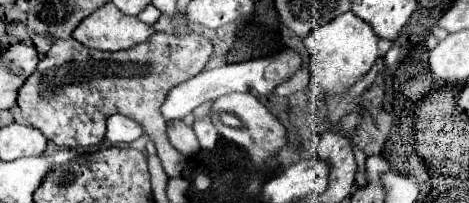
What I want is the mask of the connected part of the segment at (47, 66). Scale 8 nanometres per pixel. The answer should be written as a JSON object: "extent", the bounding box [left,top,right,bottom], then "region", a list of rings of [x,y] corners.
{"extent":[18,32,212,176],"region":[[[154,32],[148,42],[120,52],[90,50],[74,38],[56,40],[36,72],[18,90],[18,106],[24,120],[60,148],[100,146],[106,134],[106,120],[112,114],[122,114],[138,122],[144,134],[150,136],[166,174],[180,176],[184,156],[168,142],[160,106],[174,86],[204,70],[212,52],[212,42],[200,32],[184,36]]]}

